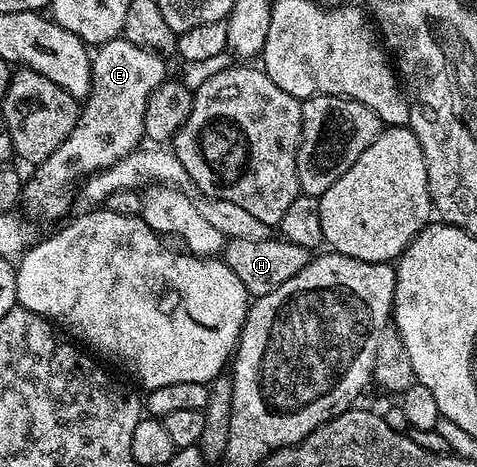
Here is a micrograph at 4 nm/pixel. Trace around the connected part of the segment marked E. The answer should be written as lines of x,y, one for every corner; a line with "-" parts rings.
124,38
108,40
92,53
93,85
88,96
79,108
75,130
43,163
32,169
33,177
26,179
23,184
23,200
29,203
29,208
37,216
45,220
57,220
69,208
69,203
75,200
75,185
84,181
102,168
110,168
127,154
137,151
139,145
146,139
144,132
144,115
148,99
161,83
167,79
165,64
160,55
152,48
135,46
135,42
127,42

